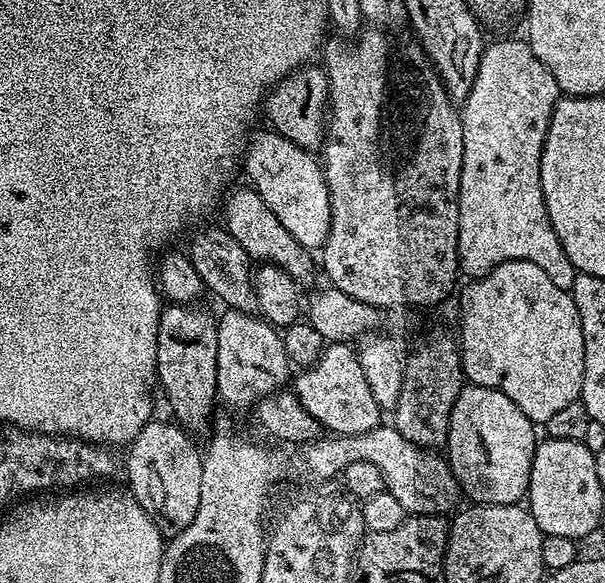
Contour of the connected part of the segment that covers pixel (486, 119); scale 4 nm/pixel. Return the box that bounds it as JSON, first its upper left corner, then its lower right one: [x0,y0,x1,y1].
[459,38,577,292]

